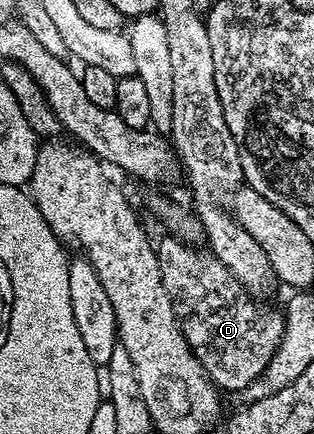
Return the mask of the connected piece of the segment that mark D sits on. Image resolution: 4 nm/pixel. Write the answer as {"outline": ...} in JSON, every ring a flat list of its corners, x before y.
{"outline":[[164,235,160,245,158,241,158,256,162,287,166,287,166,295,170,297,182,335,202,363,206,375,221,391,239,391,254,383,254,379,258,379,258,375,266,371,270,359,274,359,274,351,278,351,278,343,282,343,283,312,279,308,267,309,266,306,260,305,264,303,253,297,251,293,247,293,242,283,238,283,238,279,234,279,234,275,230,275,230,271,226,271,226,267,222,267,222,263,218,263,218,259,213,257,211,252,195,244,188,244,177,237]]}

